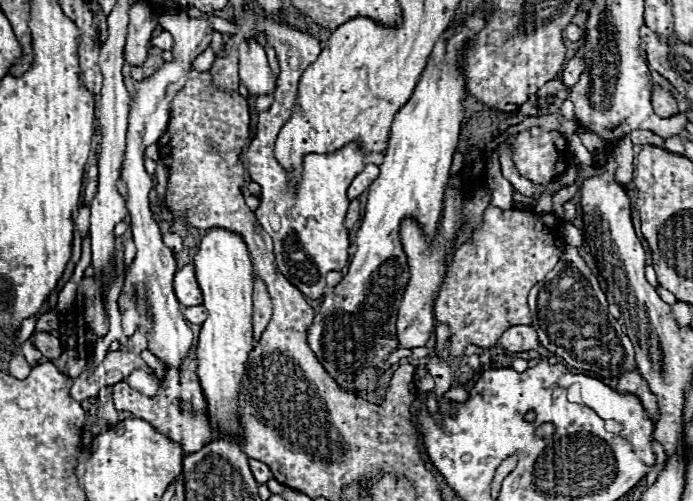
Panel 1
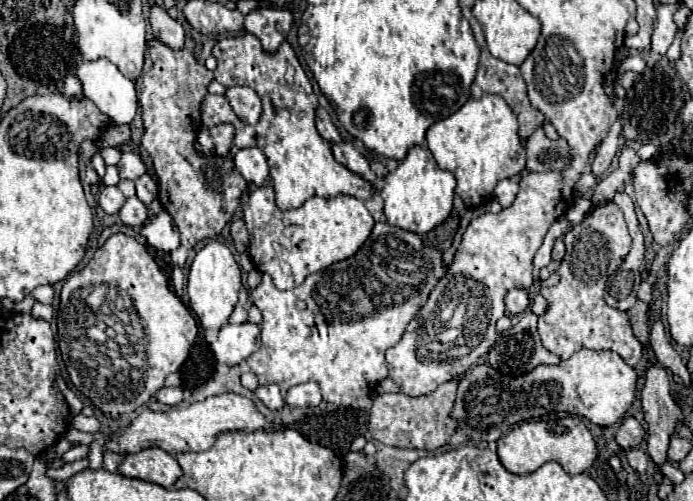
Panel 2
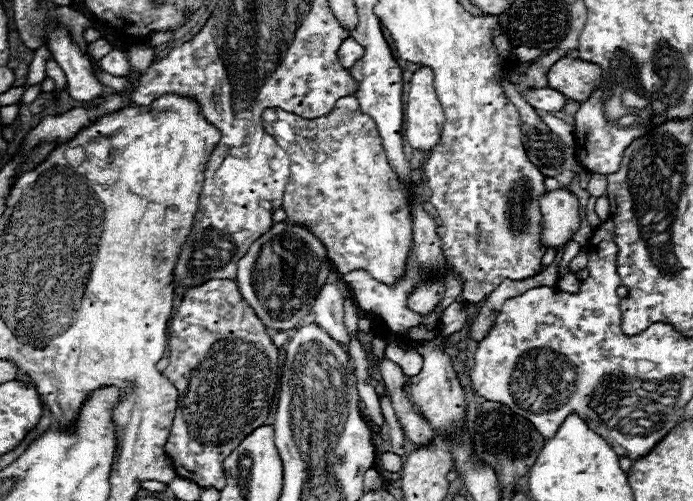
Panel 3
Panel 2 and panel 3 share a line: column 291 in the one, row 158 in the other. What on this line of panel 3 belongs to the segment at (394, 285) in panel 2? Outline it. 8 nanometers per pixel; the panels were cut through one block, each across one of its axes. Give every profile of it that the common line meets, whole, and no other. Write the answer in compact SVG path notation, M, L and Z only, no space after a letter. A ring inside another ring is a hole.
M354 96L338 100L338 104L326 116L312 120L284 112L280 108L266 108L266 112L262 112L264 124L276 120L288 122L296 136L292 142L282 142L282 148L292 162L290 184L286 186L282 204L288 220L306 224L322 240L322 244L326 244L328 256L340 274L366 270L378 282L394 286L406 274L406 264L412 250L412 216L398 176L386 158L382 138L374 120L360 112L358 100Z

